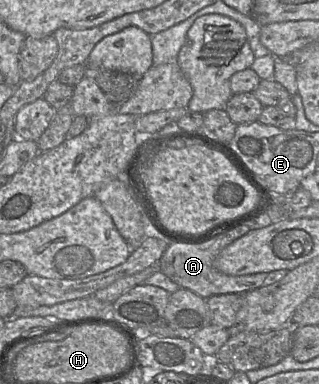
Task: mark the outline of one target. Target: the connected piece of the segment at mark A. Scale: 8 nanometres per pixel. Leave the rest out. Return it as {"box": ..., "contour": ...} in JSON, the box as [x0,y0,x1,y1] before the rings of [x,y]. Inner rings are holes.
{"box":[159,212,288,299],"contour":[[[265,212],[241,226],[201,244],[168,244],[161,259],[159,260],[159,270],[173,282],[178,284],[180,288],[190,290],[204,299],[221,294],[244,294],[264,285],[270,285],[281,280],[288,271],[281,269],[268,273],[231,276],[218,271],[214,267],[214,259],[225,247],[245,235],[248,231],[264,228],[272,223],[273,222],[269,215]]]}

